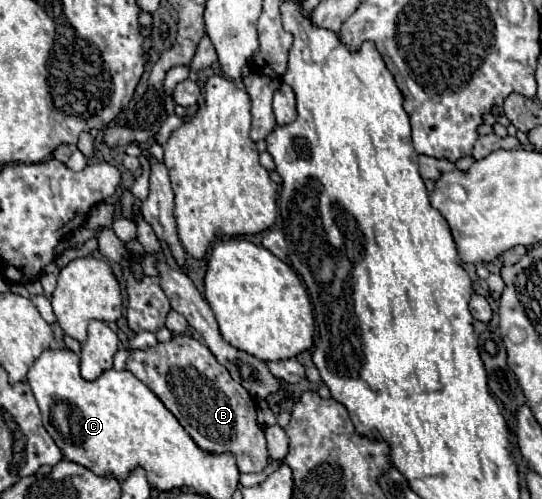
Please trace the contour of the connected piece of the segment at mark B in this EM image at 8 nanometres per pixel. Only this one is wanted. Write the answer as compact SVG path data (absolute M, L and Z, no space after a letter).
M173 335L173 339L167 343L157 343L149 349L133 349L127 357L127 369L163 401L163 405L177 417L177 421L201 449L209 453L231 451L237 457L241 473L257 473L269 465L267 443L263 429L257 425L253 397L249 397L249 393L245 393L245 389L241 389L241 385L229 377L229 371L213 357L213 353L209 353L205 343L191 335Z

